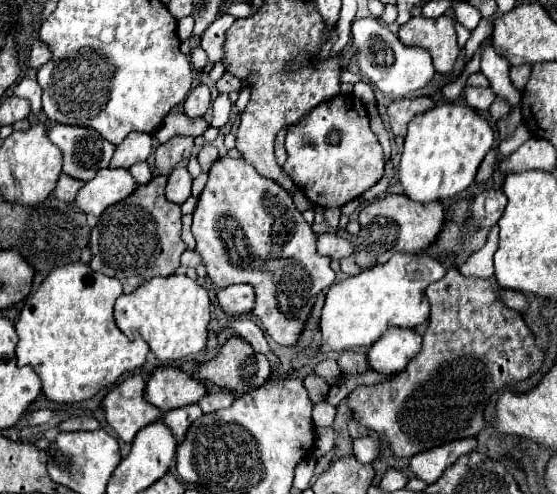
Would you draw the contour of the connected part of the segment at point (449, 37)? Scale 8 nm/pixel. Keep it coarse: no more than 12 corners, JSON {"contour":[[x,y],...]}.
{"contour":[[413,16],[399,28],[407,46],[429,50],[439,74],[453,72],[459,46],[451,16]]}

